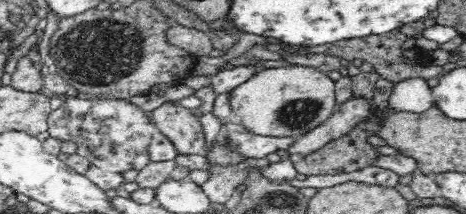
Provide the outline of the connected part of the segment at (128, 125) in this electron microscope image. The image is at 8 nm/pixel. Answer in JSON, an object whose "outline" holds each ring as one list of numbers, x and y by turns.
{"outline":[[70,97,61,107,53,110,48,117,48,132,54,139,75,143,76,153,86,157,91,164,106,172,129,171,129,169,141,169,149,163,149,147,152,136,157,132,151,118,151,114,144,112,128,100,120,100,111,97]]}

